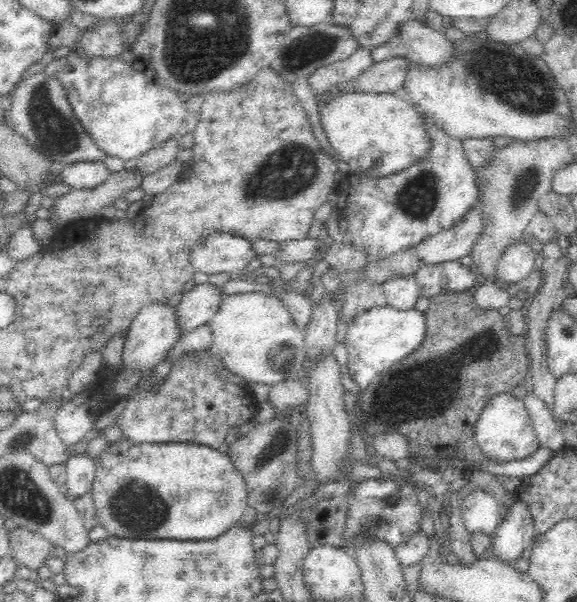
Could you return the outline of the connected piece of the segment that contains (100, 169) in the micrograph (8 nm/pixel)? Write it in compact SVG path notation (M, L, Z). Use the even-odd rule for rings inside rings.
M99 158L60 165L62 180L71 189L98 187L111 174L105 162Z

